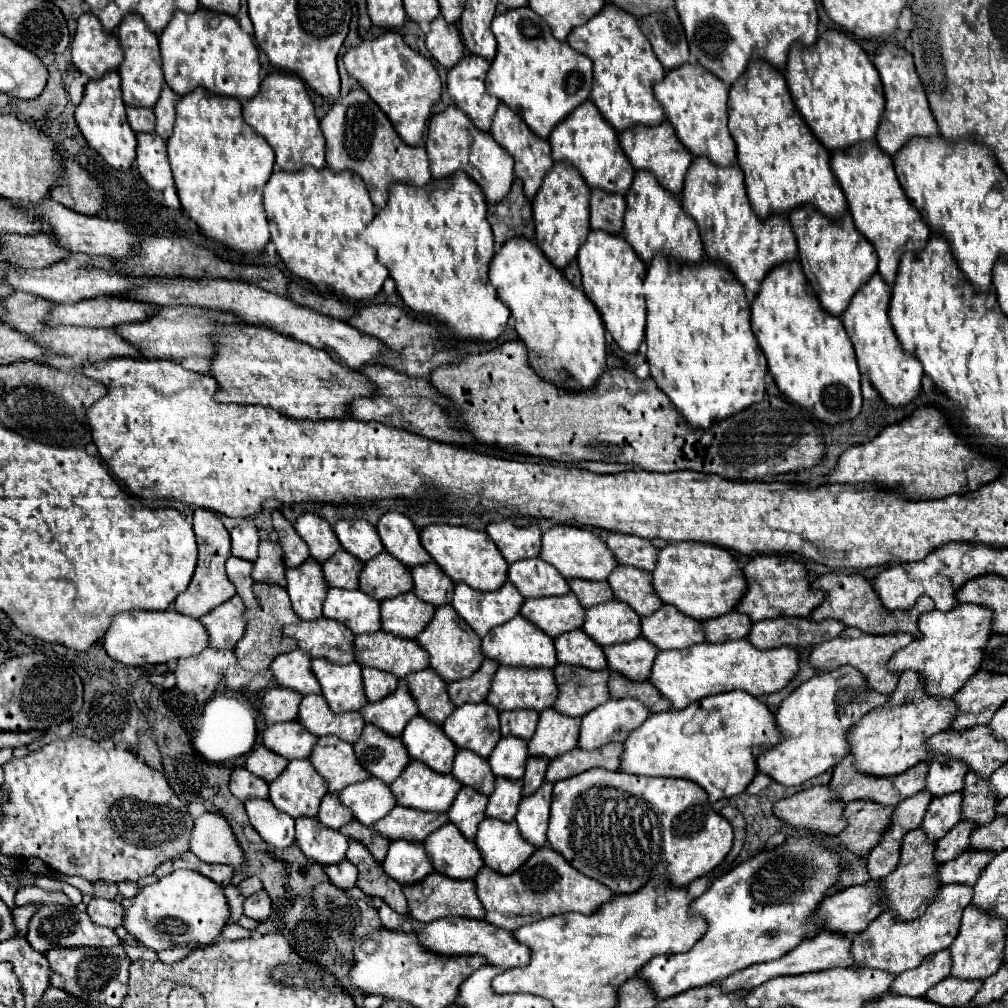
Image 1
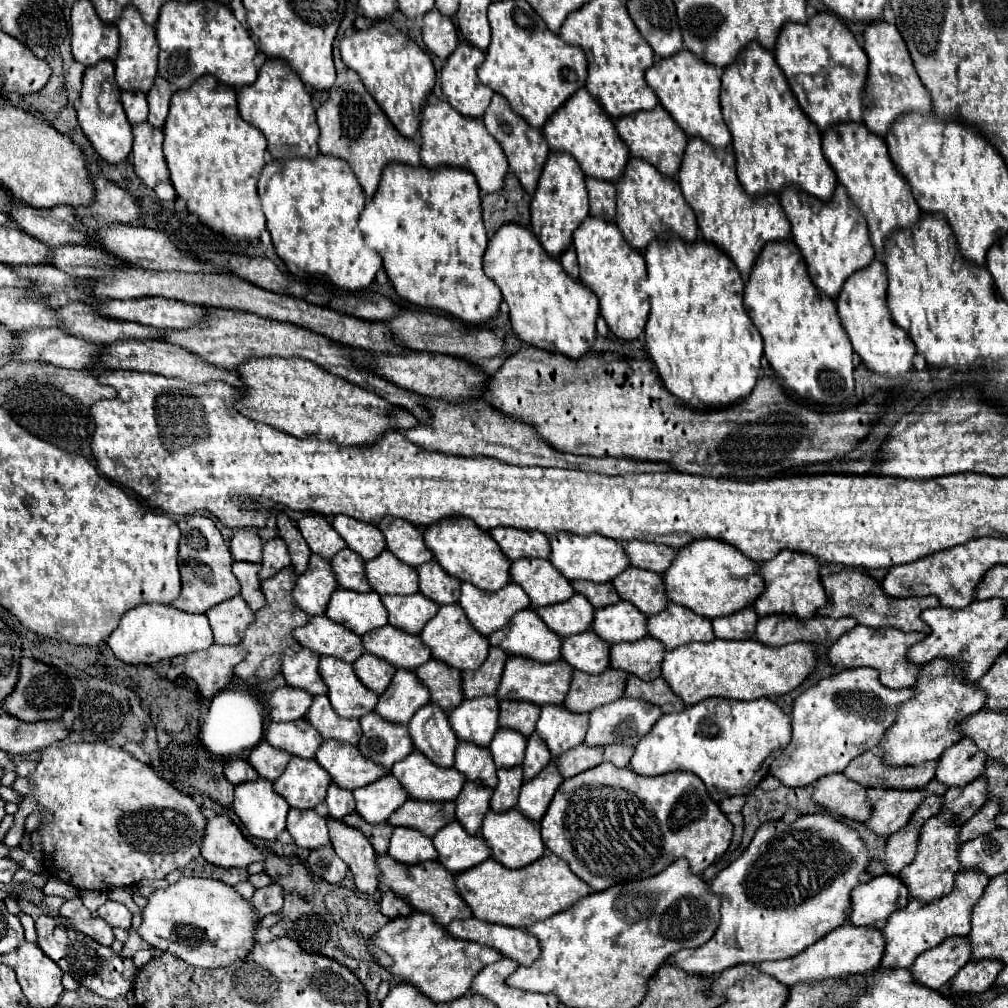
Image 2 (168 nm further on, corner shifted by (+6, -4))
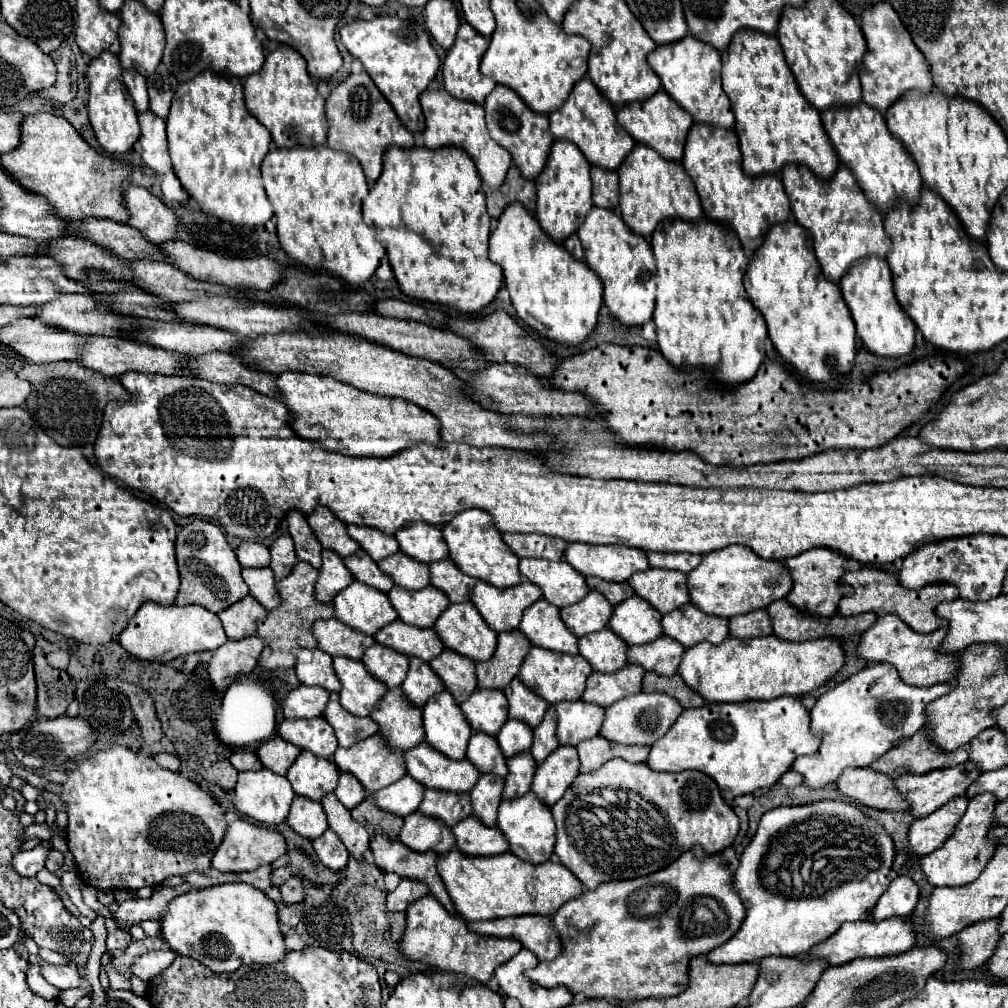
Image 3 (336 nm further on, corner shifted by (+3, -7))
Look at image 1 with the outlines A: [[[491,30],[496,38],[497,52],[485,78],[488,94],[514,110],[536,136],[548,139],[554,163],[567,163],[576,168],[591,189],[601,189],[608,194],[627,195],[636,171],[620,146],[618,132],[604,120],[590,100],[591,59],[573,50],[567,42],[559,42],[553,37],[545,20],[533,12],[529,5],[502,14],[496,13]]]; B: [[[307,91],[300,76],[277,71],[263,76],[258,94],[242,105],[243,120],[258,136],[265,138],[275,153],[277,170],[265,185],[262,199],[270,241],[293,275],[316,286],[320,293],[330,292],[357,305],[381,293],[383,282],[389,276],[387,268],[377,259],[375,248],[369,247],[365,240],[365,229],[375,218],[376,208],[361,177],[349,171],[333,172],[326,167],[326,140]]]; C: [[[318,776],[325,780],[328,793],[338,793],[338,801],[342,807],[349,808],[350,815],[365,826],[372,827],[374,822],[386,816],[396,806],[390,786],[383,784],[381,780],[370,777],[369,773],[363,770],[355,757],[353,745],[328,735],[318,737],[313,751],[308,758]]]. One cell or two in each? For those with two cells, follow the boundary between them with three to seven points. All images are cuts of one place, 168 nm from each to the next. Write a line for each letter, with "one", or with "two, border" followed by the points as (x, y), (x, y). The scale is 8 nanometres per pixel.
A: two, border (589, 99), (583, 101), (567, 115), (550, 132), (548, 139)
B: two, border (325, 167), (316, 169), (312, 166), (306, 166), (296, 171), (277, 169)
C: two, border (370, 777), (354, 781), (337, 792)

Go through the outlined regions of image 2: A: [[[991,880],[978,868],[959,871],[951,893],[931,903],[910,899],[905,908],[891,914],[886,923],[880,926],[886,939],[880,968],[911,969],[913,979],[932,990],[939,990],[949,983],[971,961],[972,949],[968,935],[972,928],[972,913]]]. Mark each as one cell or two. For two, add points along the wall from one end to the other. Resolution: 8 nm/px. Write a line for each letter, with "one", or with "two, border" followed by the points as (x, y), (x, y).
A: two, border (967, 937), (965, 935), (950, 935), (946, 937), (940, 943), (920, 954), (910, 968)

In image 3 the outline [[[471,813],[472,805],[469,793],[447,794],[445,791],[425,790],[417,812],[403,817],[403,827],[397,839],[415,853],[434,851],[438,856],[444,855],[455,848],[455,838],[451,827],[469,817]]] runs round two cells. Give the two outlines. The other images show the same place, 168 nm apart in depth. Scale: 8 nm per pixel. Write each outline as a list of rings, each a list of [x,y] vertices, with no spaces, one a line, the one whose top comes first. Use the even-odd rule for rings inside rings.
[[[425,790],[418,813],[434,817],[451,828],[472,813],[470,794],[447,794],[445,791]]]
[[[418,812],[403,817],[403,827],[397,839],[415,853],[434,851],[436,855],[441,856],[455,848],[451,828],[444,826],[434,817],[427,817]]]

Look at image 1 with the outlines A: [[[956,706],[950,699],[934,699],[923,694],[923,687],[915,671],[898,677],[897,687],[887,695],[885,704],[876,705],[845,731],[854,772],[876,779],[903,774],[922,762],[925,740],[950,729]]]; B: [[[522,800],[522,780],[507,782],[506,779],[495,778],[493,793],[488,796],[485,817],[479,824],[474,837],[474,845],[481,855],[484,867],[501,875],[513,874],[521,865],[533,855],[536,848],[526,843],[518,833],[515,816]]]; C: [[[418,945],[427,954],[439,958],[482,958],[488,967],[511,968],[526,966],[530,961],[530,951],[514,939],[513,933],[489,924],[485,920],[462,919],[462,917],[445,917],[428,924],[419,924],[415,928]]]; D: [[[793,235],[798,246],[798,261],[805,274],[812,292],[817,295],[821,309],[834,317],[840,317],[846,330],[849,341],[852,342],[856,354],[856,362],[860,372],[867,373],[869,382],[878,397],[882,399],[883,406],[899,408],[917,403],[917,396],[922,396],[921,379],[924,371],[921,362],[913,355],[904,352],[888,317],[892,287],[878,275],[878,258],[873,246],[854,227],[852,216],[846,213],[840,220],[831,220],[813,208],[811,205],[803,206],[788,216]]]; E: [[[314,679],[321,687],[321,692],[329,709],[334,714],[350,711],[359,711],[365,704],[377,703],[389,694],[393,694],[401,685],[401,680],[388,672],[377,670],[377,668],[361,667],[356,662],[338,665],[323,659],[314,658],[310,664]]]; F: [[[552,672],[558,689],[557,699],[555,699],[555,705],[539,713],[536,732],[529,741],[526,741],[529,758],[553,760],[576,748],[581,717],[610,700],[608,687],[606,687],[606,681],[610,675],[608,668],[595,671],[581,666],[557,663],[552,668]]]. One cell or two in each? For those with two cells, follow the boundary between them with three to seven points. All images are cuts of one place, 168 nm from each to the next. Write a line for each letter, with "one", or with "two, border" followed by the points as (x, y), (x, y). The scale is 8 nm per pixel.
A: one
B: two, border (486, 819), (496, 818), (502, 822), (512, 822)
C: one
D: two, border (876, 273), (852, 296), (841, 316)
E: two, border (362, 667), (361, 679), (367, 703)
F: two, border (552, 706), (562, 714), (579, 719)

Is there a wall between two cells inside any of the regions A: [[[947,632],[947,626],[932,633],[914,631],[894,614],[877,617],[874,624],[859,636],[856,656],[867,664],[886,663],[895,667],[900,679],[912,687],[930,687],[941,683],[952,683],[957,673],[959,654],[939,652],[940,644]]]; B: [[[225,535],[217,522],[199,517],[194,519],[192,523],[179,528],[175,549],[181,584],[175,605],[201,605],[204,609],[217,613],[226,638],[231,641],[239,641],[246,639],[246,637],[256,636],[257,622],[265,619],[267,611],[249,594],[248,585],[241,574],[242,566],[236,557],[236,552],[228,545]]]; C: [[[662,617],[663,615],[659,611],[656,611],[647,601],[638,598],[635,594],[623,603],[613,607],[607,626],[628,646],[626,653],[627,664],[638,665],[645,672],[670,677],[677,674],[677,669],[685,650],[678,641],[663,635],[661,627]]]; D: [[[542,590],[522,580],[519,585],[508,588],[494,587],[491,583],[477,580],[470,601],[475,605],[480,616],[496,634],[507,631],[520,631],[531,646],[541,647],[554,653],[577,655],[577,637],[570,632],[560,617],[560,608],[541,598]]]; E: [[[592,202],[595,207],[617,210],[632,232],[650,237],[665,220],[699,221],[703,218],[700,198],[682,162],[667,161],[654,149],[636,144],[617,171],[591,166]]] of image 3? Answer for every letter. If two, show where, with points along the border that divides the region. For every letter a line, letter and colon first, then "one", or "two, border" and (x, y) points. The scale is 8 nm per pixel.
A: one
B: two, border (248, 594), (232, 603), (217, 613)
C: two, border (662, 633), (660, 636), (644, 644), (628, 646)
D: two, border (540, 598), (523, 611), (517, 628)
E: two, border (617, 171), (618, 191), (618, 210)

